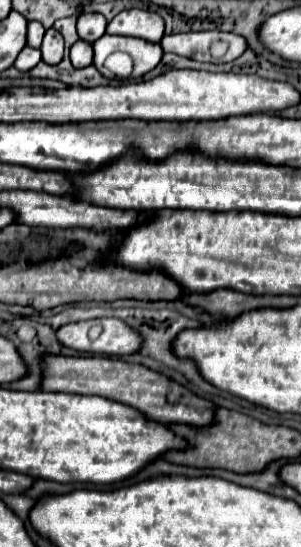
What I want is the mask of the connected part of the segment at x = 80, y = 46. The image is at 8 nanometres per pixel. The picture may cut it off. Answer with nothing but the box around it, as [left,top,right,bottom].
[71,41,93,67]

